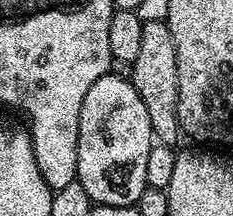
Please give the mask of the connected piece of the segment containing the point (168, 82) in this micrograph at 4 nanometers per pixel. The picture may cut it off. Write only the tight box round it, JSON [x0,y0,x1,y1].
[128,21,183,146]

